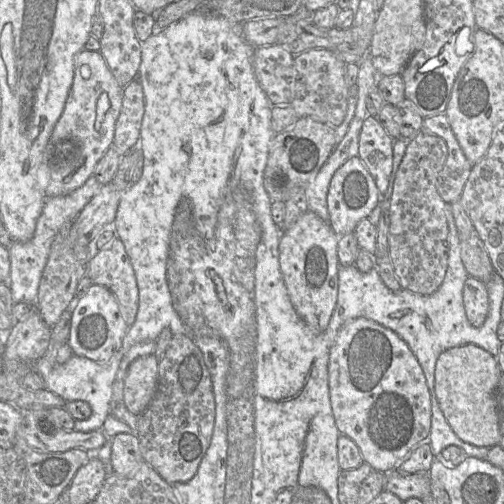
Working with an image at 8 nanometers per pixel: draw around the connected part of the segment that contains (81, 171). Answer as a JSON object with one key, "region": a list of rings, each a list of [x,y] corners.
{"region":[[[83,49],[75,56],[73,83],[43,154],[42,164],[50,174],[49,184],[43,190],[45,197],[69,194],[92,176],[99,160],[113,145],[122,89],[100,51]]]}

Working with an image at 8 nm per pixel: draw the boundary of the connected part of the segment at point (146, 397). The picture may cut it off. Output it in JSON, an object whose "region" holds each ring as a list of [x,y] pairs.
{"region":[[[154,354],[142,356],[128,368],[123,397],[126,408],[135,416],[140,416],[154,397],[158,383],[159,360]]]}

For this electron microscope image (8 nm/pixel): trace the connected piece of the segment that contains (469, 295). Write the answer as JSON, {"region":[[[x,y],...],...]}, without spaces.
{"region":[[[468,276],[463,287],[463,304],[469,323],[473,327],[482,326],[488,313],[486,284]]]}

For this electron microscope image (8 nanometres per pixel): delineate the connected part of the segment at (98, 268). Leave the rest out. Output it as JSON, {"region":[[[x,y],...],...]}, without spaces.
{"region":[[[115,237],[90,259],[87,276],[115,295],[123,318],[132,326],[138,312],[139,291],[132,263],[120,238]]]}

